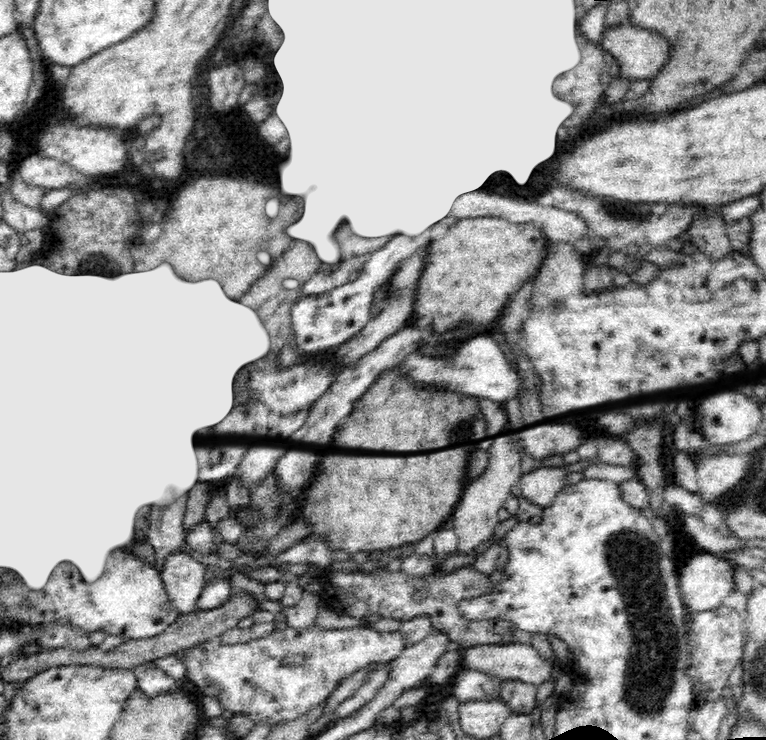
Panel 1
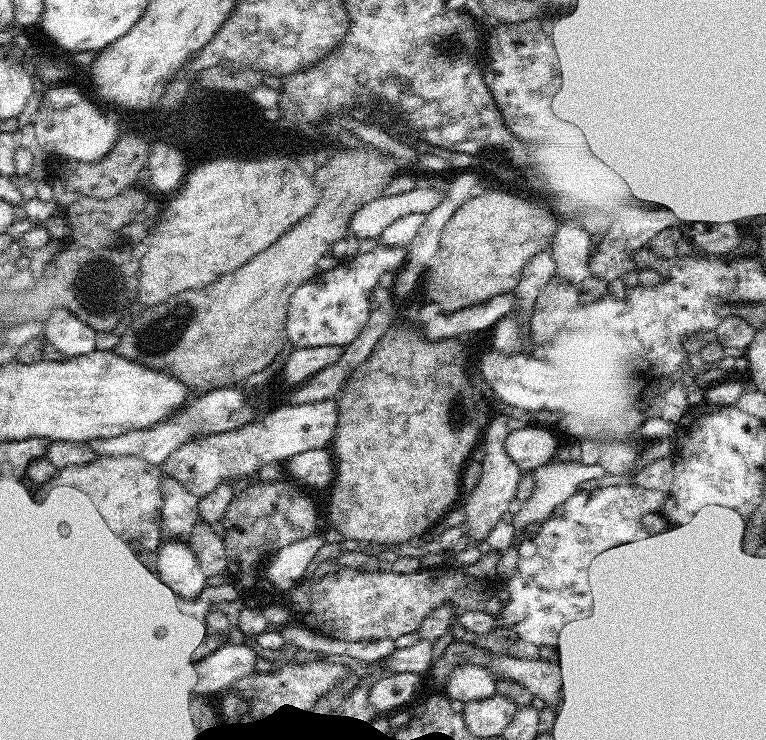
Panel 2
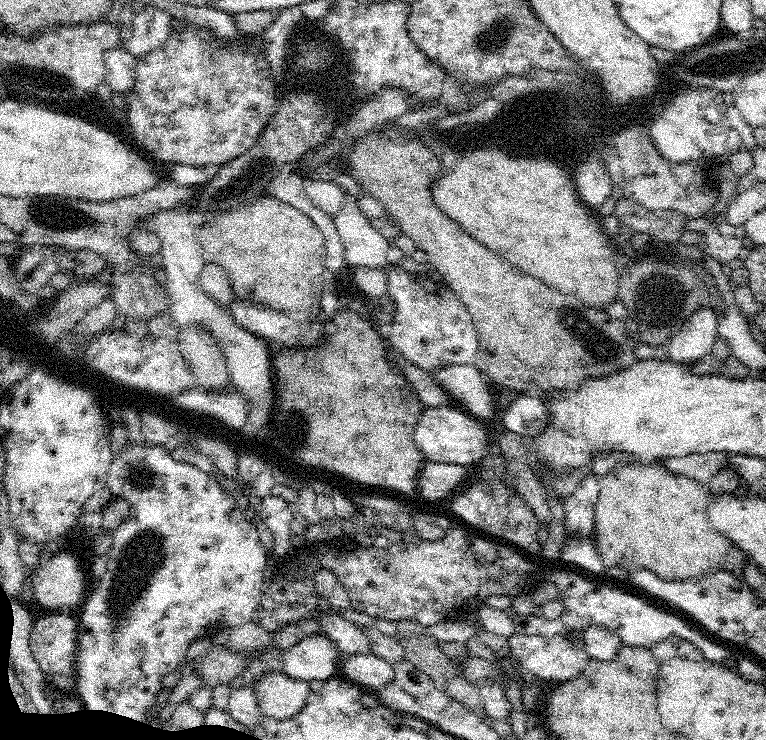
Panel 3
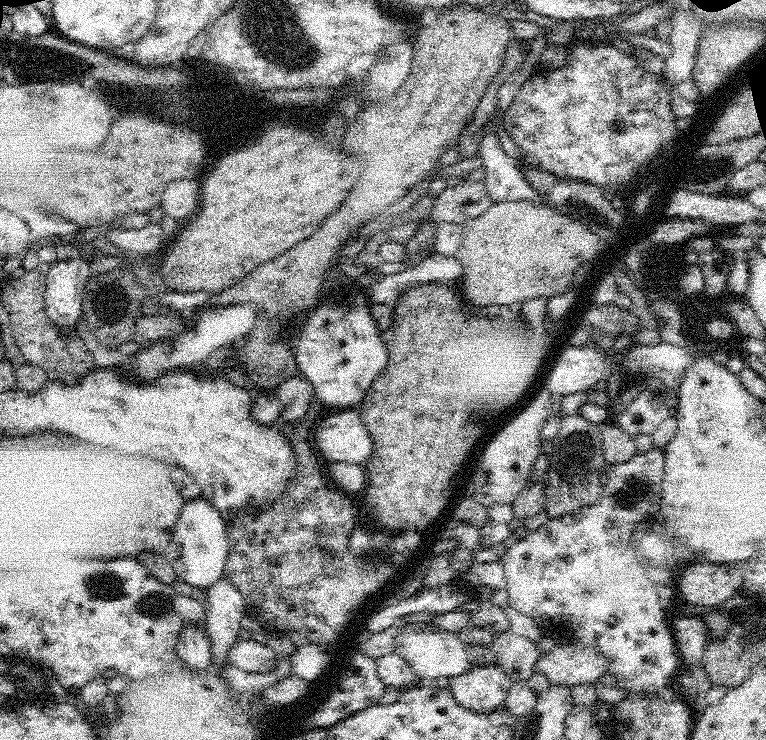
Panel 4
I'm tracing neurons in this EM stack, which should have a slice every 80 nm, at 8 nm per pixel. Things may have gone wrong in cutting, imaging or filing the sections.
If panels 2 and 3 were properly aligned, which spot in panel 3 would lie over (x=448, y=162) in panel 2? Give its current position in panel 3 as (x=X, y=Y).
(x=313, y=171)

